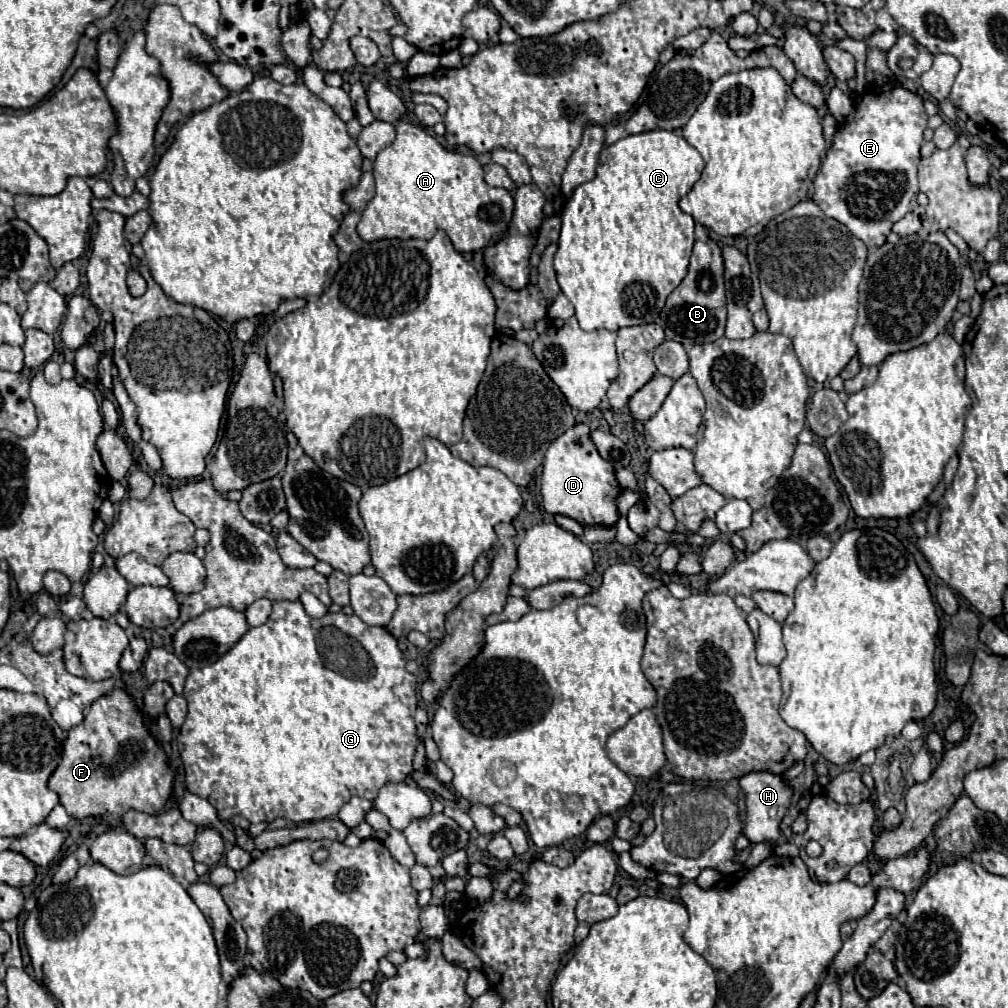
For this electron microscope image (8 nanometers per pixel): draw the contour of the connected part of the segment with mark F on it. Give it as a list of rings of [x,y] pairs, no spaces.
[[[113,689],[109,695],[97,699],[87,711],[83,723],[73,727],[63,743],[63,759],[59,767],[49,777],[49,789],[61,799],[61,805],[73,819],[99,817],[105,813],[125,815],[125,811],[135,809],[149,815],[159,813],[171,791],[173,791],[175,771],[167,763],[163,747],[147,733],[141,711],[135,707],[133,699],[123,689]]]

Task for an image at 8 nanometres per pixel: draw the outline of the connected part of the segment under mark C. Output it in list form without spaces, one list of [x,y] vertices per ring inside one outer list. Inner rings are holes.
[[[655,129],[655,131],[645,131],[645,133],[639,133],[639,135],[627,135],[623,139],[619,139],[617,143],[609,145],[609,147],[603,147],[601,155],[599,155],[599,167],[597,167],[597,175],[595,179],[579,185],[565,211],[563,211],[563,225],[561,225],[561,237],[559,237],[559,247],[557,247],[557,253],[554,256],[554,269],[557,274],[557,281],[559,281],[559,287],[561,291],[565,293],[565,297],[573,303],[575,307],[575,317],[579,321],[579,325],[585,329],[585,331],[595,331],[595,329],[609,329],[609,331],[617,331],[621,327],[629,327],[629,325],[647,325],[647,323],[653,323],[663,305],[665,305],[665,299],[667,295],[681,283],[681,279],[687,275],[687,267],[689,267],[689,255],[691,255],[691,249],[693,249],[693,217],[683,213],[679,209],[679,199],[681,199],[681,193],[689,191],[687,187],[691,187],[699,177],[701,177],[701,171],[705,167],[705,161],[703,157],[699,155],[699,151],[695,147],[691,147],[687,141],[675,131],[668,131],[663,129]]]

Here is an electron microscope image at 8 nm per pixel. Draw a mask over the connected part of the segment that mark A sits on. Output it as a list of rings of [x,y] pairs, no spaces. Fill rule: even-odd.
[[[399,121],[395,131],[395,141],[373,163],[375,197],[357,225],[363,241],[431,239],[443,229],[453,247],[465,253],[485,249],[507,233],[513,217],[513,197],[509,191],[489,187],[483,181],[483,169],[475,157],[447,151],[417,123]]]

